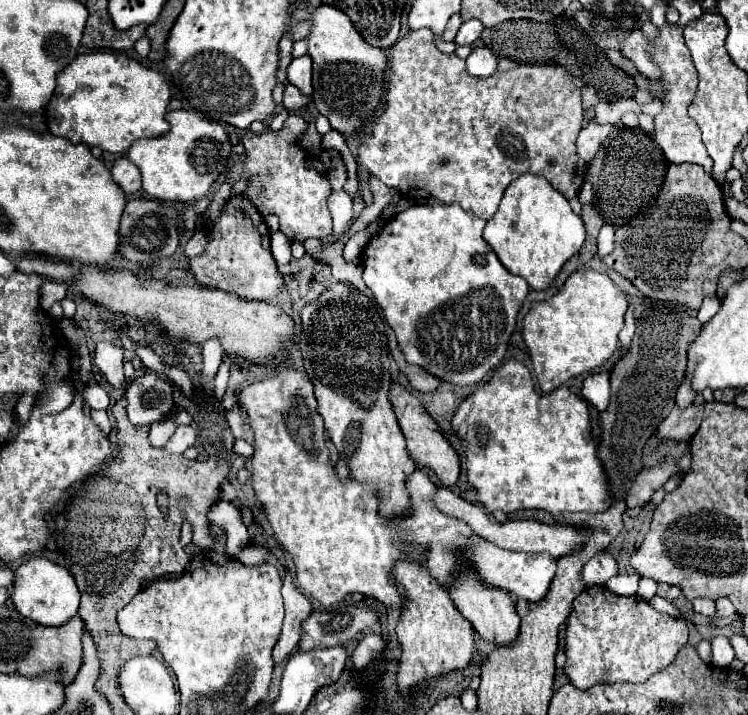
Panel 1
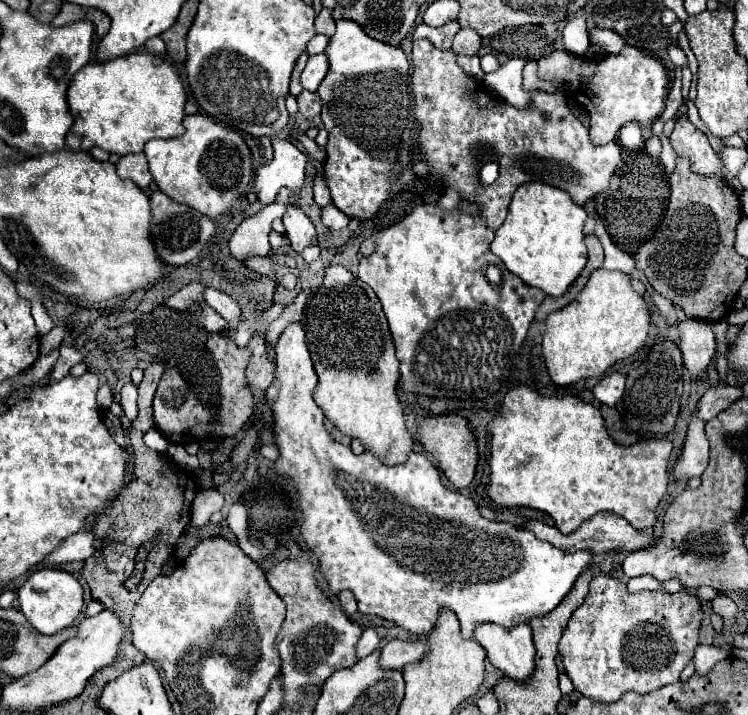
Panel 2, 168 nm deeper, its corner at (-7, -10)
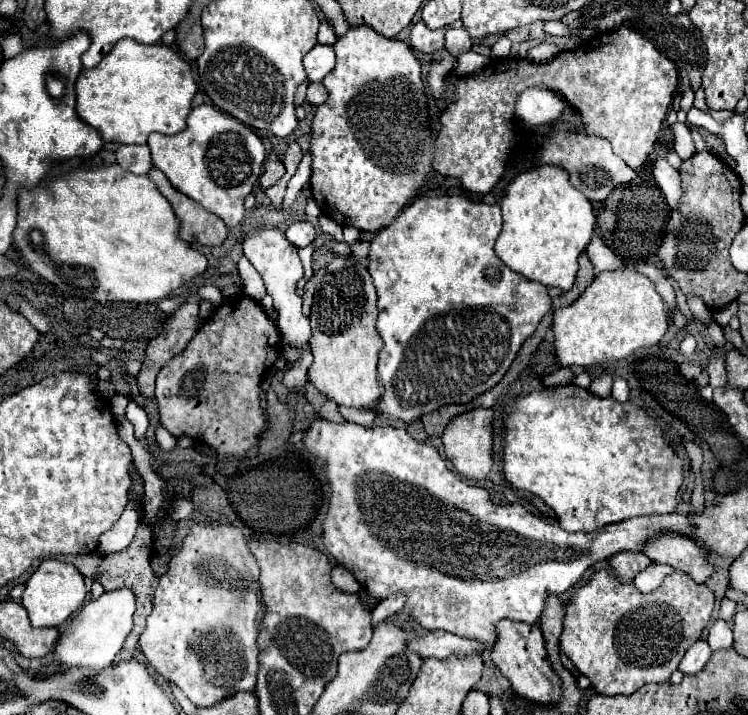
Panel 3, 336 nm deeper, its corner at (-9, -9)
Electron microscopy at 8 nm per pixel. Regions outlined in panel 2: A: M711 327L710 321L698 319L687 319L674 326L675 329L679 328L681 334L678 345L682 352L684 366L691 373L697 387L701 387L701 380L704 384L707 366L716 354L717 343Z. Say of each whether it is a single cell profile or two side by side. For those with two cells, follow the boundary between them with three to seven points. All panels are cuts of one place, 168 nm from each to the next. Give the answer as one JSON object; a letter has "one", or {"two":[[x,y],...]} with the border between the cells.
{"A":"one"}

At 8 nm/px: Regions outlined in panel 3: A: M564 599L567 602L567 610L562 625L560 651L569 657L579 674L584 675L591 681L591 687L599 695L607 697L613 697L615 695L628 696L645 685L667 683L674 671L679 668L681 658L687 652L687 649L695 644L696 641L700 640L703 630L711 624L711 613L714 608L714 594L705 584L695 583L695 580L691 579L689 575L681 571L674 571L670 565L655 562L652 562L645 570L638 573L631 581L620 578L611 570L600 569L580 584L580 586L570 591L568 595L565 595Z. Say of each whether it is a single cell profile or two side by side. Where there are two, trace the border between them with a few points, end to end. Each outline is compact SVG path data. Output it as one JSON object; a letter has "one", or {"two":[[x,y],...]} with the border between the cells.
{"A":{"two":[[674,571],[657,588],[650,592],[643,592],[631,580]]}}

